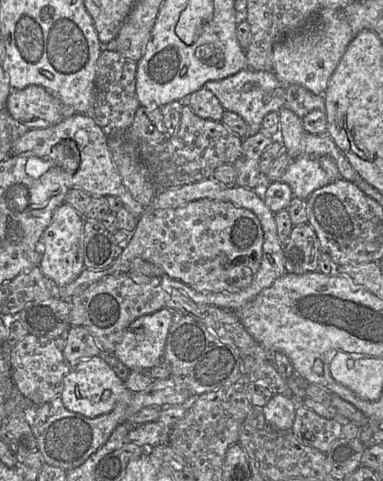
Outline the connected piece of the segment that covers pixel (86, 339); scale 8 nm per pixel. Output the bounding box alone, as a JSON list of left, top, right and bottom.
[62,326,102,370]

